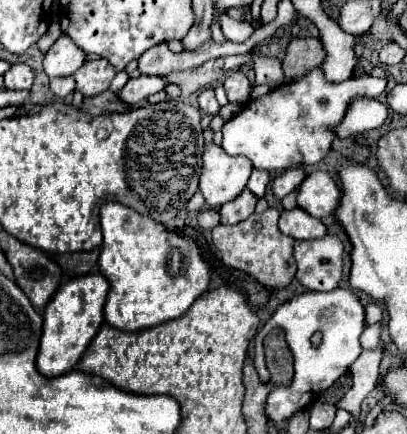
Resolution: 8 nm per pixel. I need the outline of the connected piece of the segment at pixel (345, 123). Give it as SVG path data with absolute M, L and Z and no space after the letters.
M356 99L348 107L340 125L336 127L336 135L348 137L352 133L370 131L374 127L382 127L384 121L386 121L386 107L380 101L376 101L376 99Z

